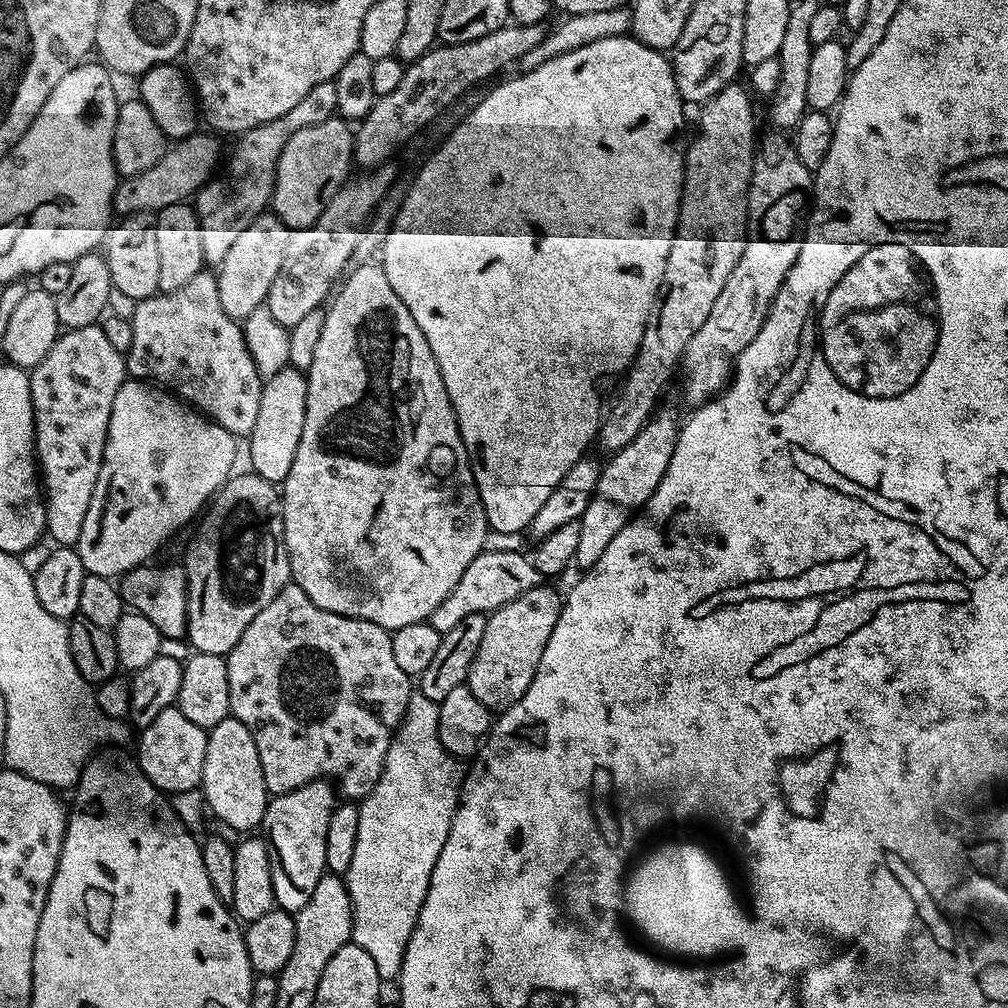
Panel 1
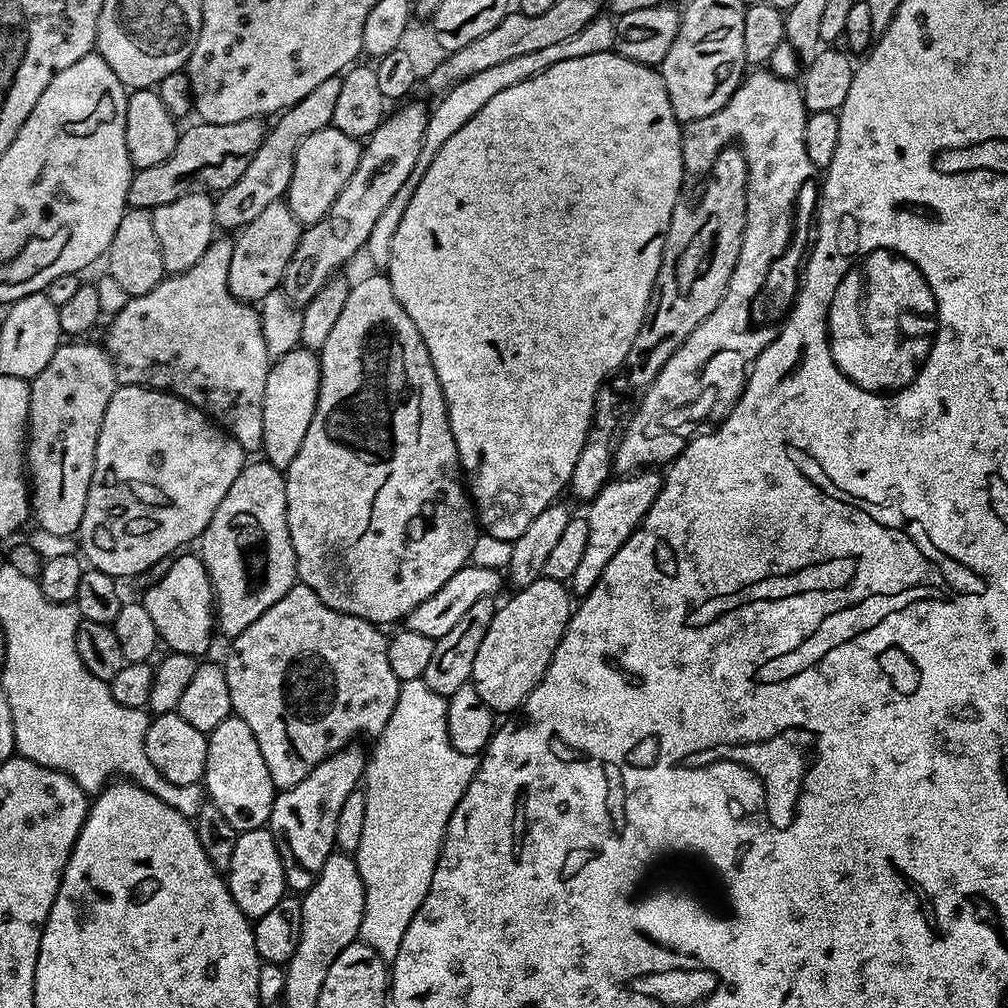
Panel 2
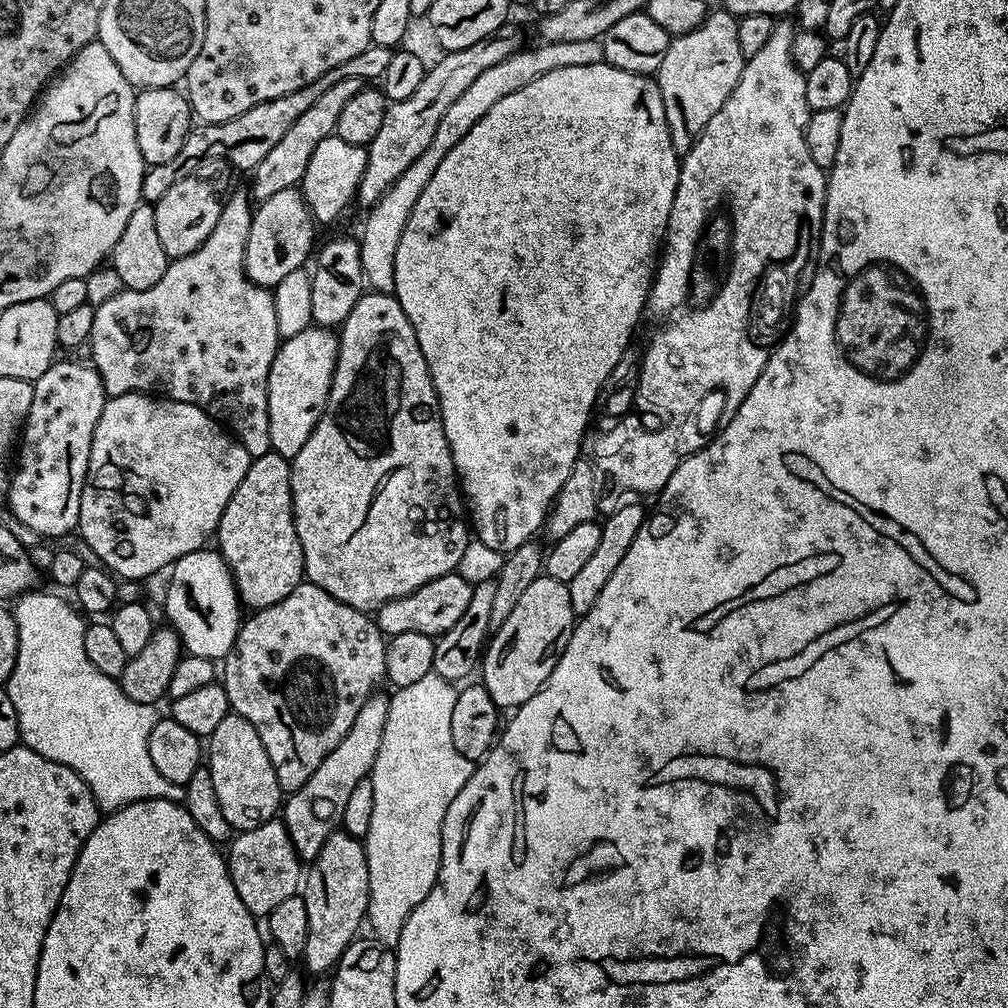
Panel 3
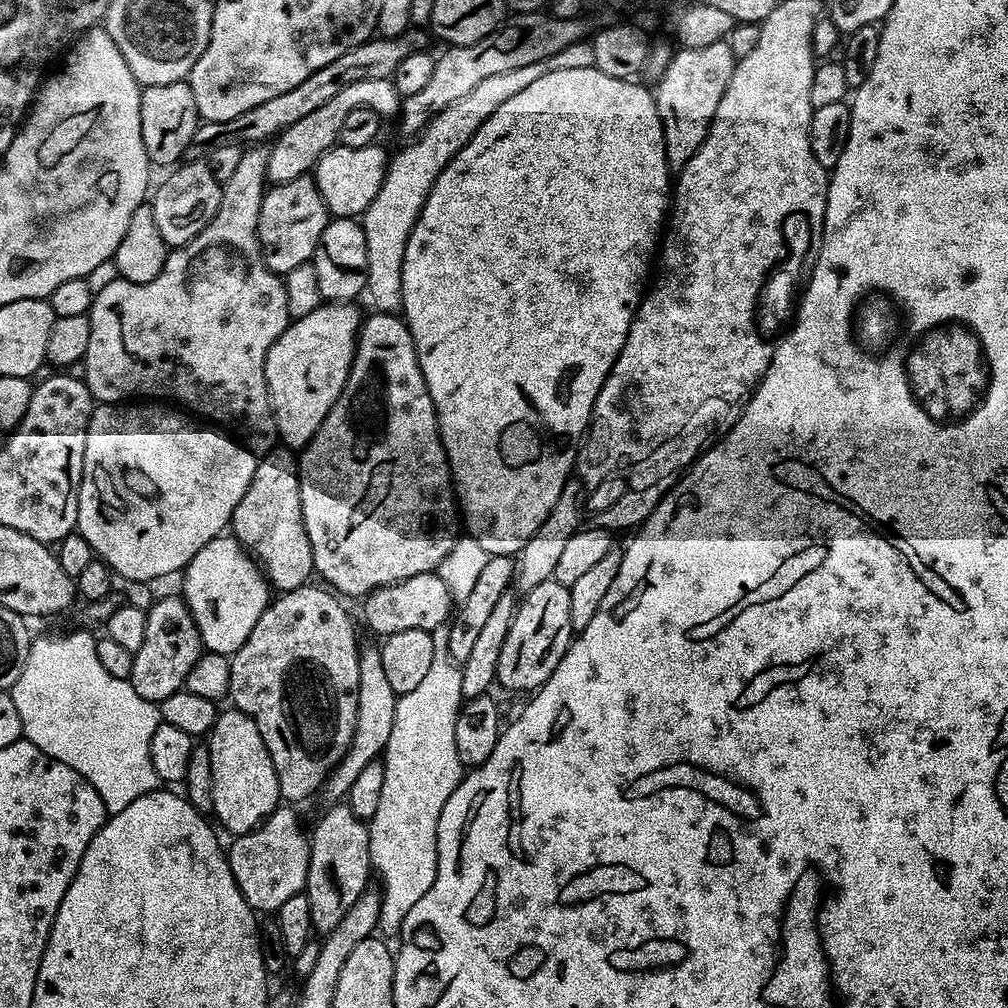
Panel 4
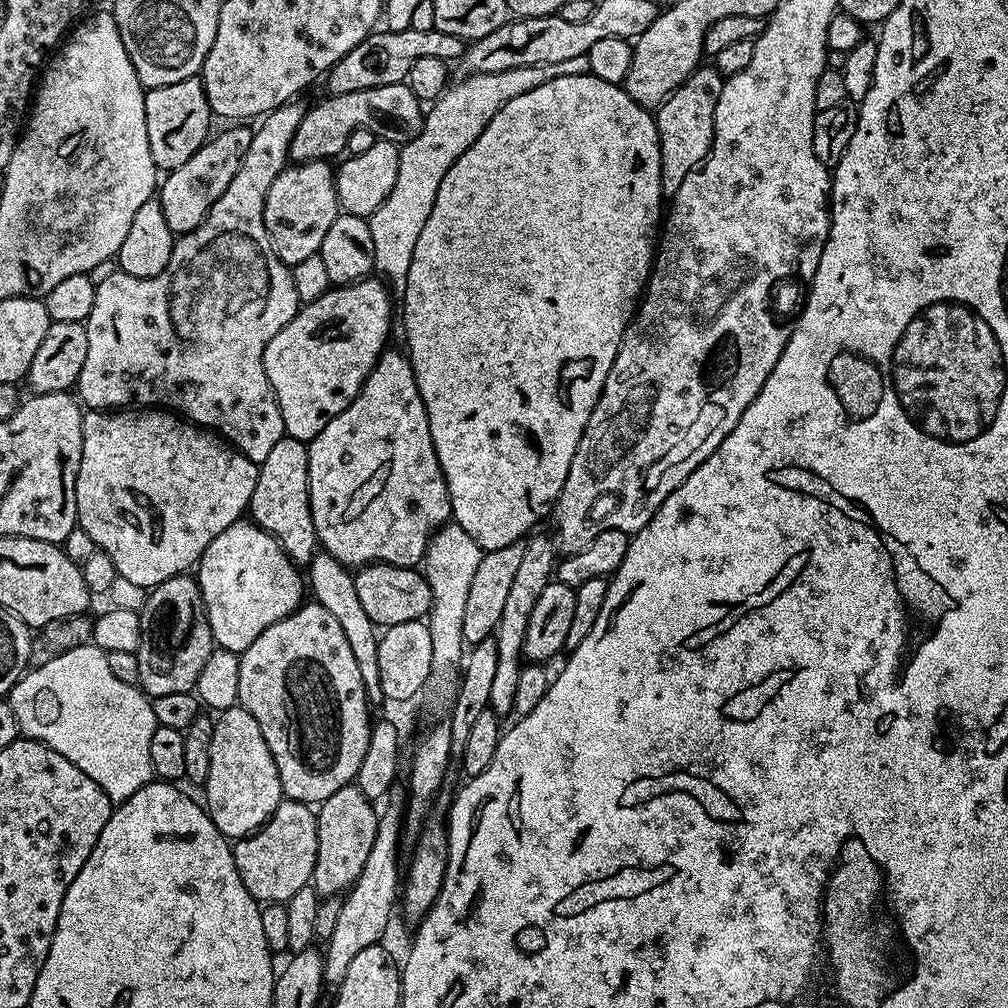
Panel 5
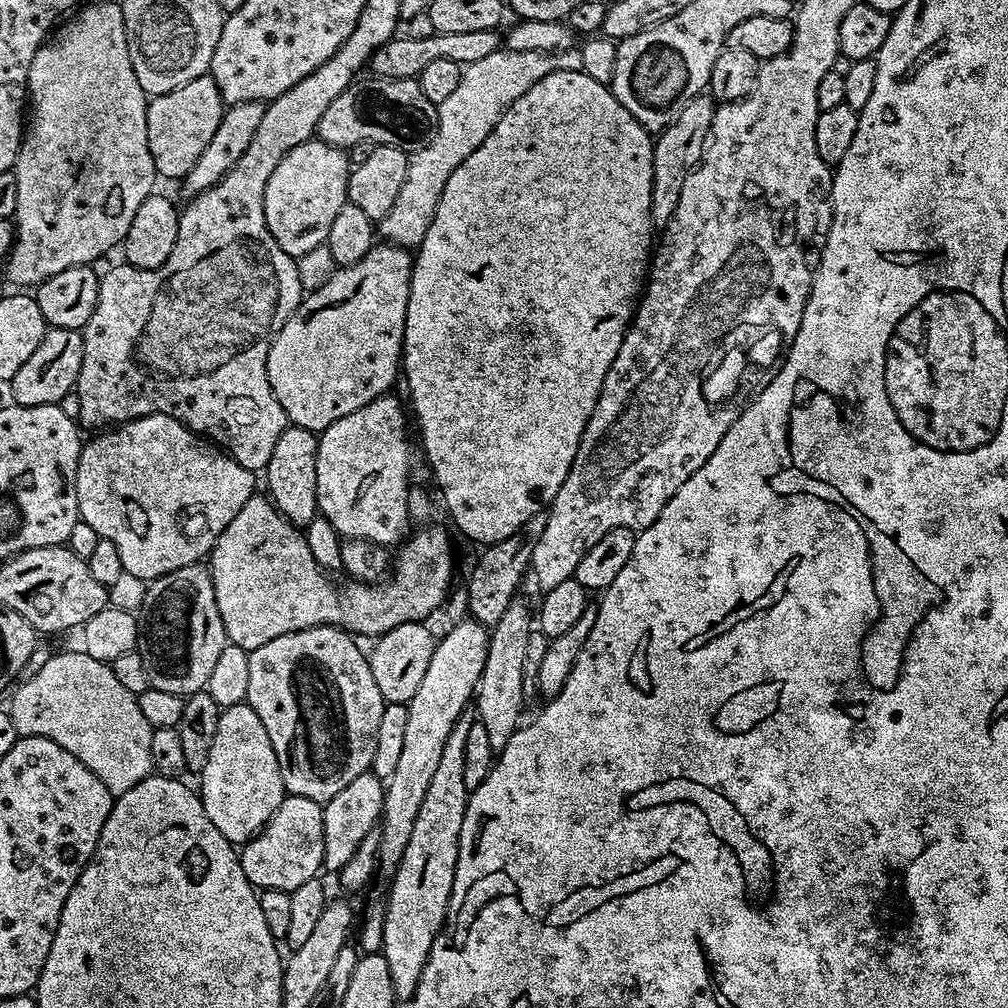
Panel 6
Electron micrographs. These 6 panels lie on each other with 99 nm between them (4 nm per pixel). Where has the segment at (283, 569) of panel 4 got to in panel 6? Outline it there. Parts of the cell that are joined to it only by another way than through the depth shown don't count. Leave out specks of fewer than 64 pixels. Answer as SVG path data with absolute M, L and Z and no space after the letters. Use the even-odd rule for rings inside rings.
M289 426L278 438L274 454L266 469L268 475L267 495L272 504L291 524L307 526L318 514L316 507L316 483L318 482L318 436L317 433Z

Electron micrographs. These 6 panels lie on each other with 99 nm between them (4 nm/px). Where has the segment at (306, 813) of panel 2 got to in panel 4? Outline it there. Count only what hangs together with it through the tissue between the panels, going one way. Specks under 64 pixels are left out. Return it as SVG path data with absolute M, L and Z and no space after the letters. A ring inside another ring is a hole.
M378 650L361 651L360 653L360 685L356 695L356 729L352 741L340 763L328 773L322 785L322 793L328 802L340 802L349 795L351 787L358 779L358 774L366 770L366 766L377 763L384 747L390 742L390 730L394 730L394 714L398 694L390 681L386 679L386 670L382 667L382 654Z

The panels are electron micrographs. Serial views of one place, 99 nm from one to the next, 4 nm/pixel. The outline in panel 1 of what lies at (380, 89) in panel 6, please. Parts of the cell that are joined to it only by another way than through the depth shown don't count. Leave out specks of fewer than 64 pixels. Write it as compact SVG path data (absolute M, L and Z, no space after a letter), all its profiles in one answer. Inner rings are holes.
M327 80L314 86L314 90L310 90L310 94L306 94L306 98L298 102L298 106L286 110L282 118L274 118L262 126L254 126L237 139L240 141L232 148L228 169L209 180L194 196L196 217L200 219L202 230L205 265L219 266L238 234L242 234L242 230L246 230L246 226L250 226L250 222L257 220L269 207L272 187L276 181L278 158L282 158L286 142L290 142L290 138L298 134L298 130L306 130L306 126L318 126L318 122L326 122L331 116L337 115L337 108L337 91L333 81Z

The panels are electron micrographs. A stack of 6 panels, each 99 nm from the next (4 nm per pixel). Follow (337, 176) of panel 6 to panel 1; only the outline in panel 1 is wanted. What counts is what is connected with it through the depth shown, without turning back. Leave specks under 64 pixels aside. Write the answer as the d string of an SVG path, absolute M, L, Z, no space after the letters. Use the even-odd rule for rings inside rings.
M262 214L257 220L250 222L250 226L246 226L246 230L242 230L242 234L238 234L236 241L230 245L230 251L226 258L222 258L215 273L218 302L222 302L222 310L226 310L230 318L242 322L267 301L270 285L278 275L278 270L282 270L292 231L275 214Z

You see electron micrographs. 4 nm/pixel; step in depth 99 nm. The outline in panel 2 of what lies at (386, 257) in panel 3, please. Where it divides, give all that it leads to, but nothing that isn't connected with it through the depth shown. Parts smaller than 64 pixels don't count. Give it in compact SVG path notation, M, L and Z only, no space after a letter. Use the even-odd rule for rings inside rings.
M601 14L596 19L591 20L585 28L578 30L578 34L573 34L571 38L566 38L566 42L554 42L554 46L545 46L542 50L533 50L531 54L521 54L518 58L509 58L506 62L501 62L498 66L489 66L487 70L481 70L478 74L470 74L462 82L458 82L453 88L448 89L439 97L440 100L435 105L431 105L426 122L426 134L422 138L422 150L418 153L418 162L414 170L410 170L410 178L406 178L402 190L394 194L394 199L386 205L386 210L374 221L374 227L370 229L370 238L366 245L366 253L377 264L377 269L387 269L390 262L390 246L394 246L394 234L398 230L398 222L402 222L402 214L406 214L406 206L410 206L410 198L414 190L418 190L418 182L422 182L422 174L434 162L434 154L446 146L446 142L453 134L458 134L490 98L502 94L502 90L510 90L510 86L518 86L518 82L526 82L532 76L537 76L539 72L545 72L550 66L558 62L566 62L570 58L586 58L586 54L602 54L611 52L615 49L614 30L615 23L606 18L607 15Z

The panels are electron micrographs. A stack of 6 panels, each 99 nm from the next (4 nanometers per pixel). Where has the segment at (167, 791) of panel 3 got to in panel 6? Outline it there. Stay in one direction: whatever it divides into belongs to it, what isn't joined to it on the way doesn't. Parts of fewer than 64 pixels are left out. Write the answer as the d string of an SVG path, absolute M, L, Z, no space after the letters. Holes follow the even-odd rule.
M54 654L46 666L11 693L10 715L20 736L41 736L58 742L74 758L78 758L108 787L109 792L119 794L142 782L152 772L150 762L150 738L152 725L146 722L142 710L136 704L136 696L121 688L120 684L80 684L80 672L68 672L68 654Z

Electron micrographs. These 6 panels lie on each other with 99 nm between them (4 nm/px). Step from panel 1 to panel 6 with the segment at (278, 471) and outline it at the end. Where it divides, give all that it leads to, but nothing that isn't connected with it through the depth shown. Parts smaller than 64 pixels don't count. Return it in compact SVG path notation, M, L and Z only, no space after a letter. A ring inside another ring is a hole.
M387 242L377 243L358 262L337 267L326 286L318 286L318 290L301 299L274 338L268 355L270 386L288 416L289 425L319 434L338 418L346 418L346 414L354 414L354 410L362 410L362 406L374 402L374 398L393 391L392 383L402 372L413 259L409 249Z

